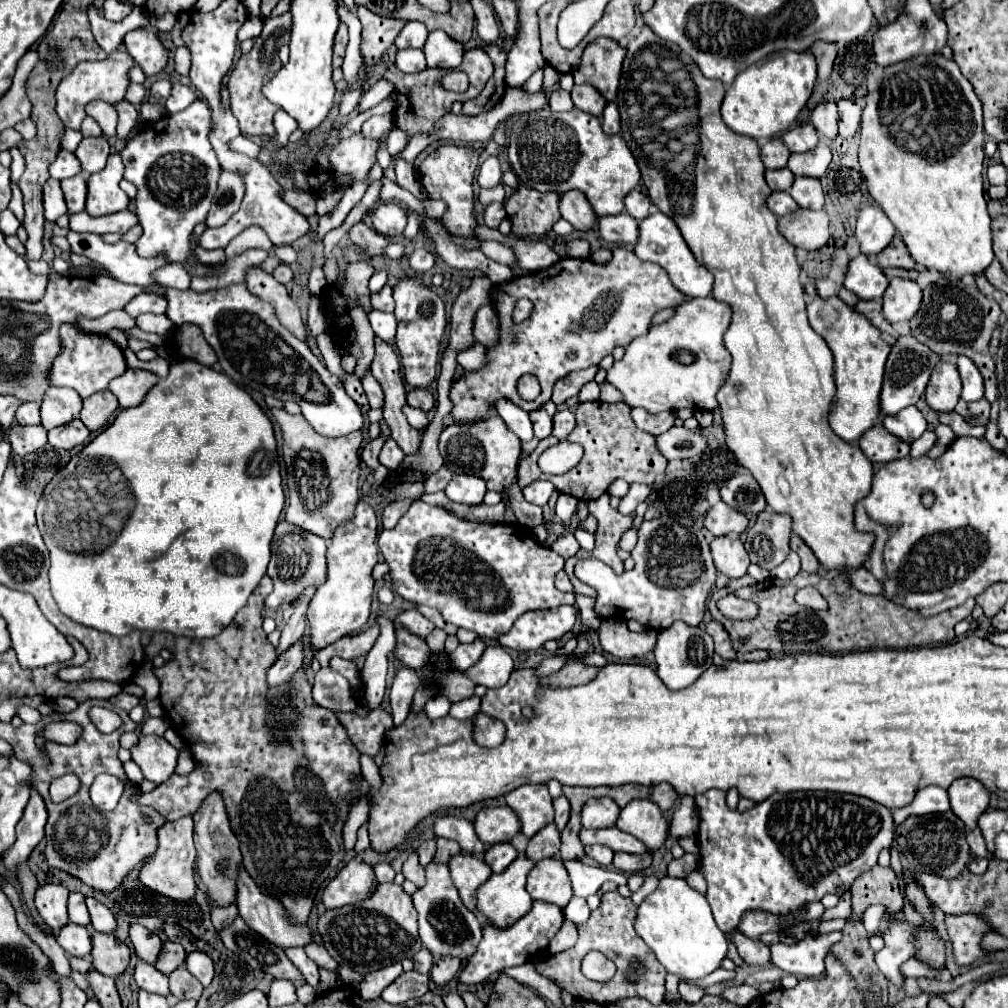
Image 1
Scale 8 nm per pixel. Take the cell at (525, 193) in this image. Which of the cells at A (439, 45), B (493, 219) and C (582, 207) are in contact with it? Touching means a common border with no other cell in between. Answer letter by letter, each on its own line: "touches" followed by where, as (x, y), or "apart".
A: apart
B: touches (504, 209)
C: touches (558, 206)

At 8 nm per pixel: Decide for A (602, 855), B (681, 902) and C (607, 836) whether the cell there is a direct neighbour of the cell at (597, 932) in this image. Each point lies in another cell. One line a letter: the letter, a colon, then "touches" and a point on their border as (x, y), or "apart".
A: apart
B: touches (646, 943)
C: apart

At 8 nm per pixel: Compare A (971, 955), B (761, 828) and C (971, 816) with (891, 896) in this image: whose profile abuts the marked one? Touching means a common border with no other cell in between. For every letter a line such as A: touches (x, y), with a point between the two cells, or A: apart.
A: apart
B: touches (861, 874)
C: apart

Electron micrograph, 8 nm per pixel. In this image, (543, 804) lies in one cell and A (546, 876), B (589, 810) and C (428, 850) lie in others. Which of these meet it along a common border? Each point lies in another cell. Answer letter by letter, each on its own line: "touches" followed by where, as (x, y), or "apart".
A: apart
B: apart
C: apart

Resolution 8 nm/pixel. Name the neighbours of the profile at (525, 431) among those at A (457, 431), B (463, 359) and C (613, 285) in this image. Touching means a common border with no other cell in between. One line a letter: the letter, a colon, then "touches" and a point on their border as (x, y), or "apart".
A: touches (507, 428)
B: apart
C: touches (510, 402)

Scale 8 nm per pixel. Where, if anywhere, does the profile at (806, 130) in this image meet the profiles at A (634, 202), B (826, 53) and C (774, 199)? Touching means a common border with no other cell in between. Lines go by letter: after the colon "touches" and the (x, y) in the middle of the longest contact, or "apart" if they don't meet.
A: apart
B: apart
C: apart

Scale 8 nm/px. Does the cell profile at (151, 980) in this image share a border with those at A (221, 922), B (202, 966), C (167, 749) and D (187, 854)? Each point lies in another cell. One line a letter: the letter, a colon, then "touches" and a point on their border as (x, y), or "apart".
A: apart
B: apart
C: apart
D: apart

